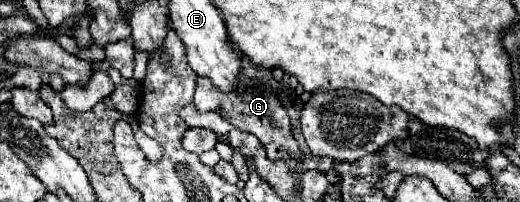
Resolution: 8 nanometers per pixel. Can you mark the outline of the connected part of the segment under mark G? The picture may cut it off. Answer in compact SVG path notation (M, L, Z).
M197 78L197 90L195 90L193 102L197 104L199 110L213 110L219 116L223 116L225 120L229 120L233 126L255 134L259 138L259 142L265 146L267 158L271 162L285 162L287 168L291 172L295 172L297 176L301 176L305 172L305 168L303 168L305 156L303 156L297 140L291 134L289 114L285 110L283 100L279 98L279 94L271 86L265 86L259 80L247 80L247 82L241 82L237 90L221 92L207 78Z

